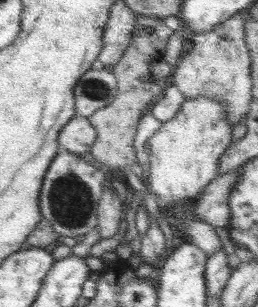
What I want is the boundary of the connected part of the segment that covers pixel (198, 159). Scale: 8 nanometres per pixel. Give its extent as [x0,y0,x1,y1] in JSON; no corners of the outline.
[147,98,232,208]

